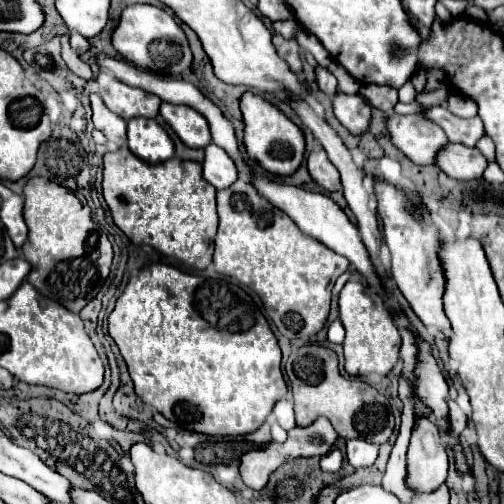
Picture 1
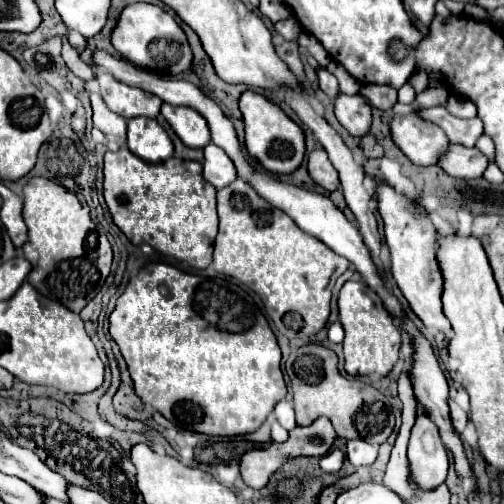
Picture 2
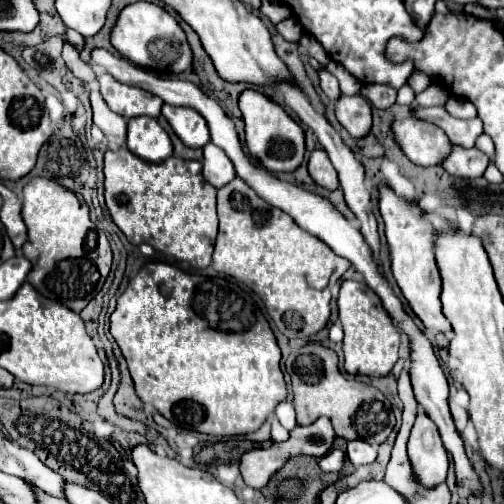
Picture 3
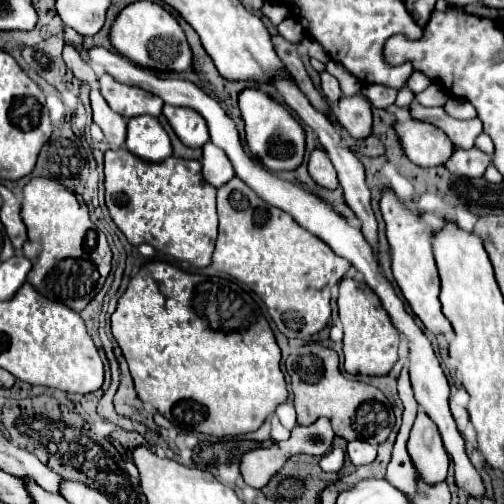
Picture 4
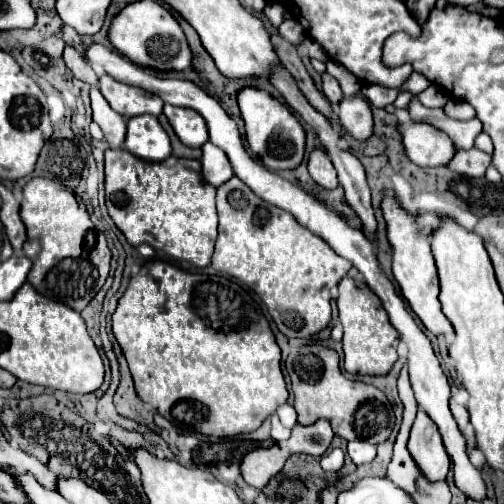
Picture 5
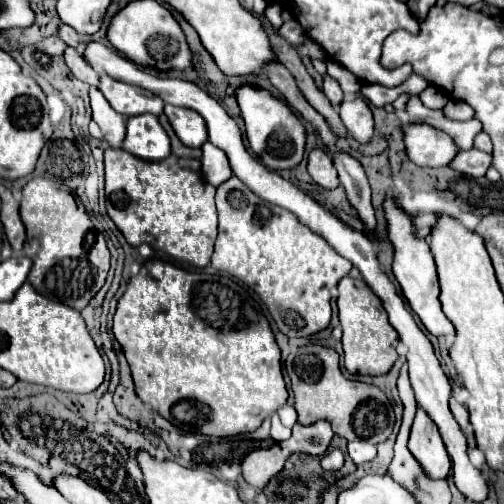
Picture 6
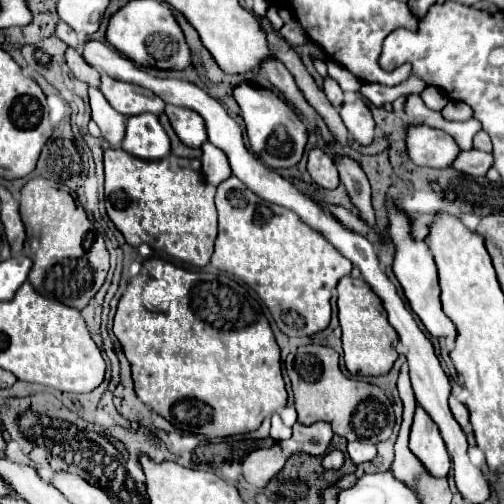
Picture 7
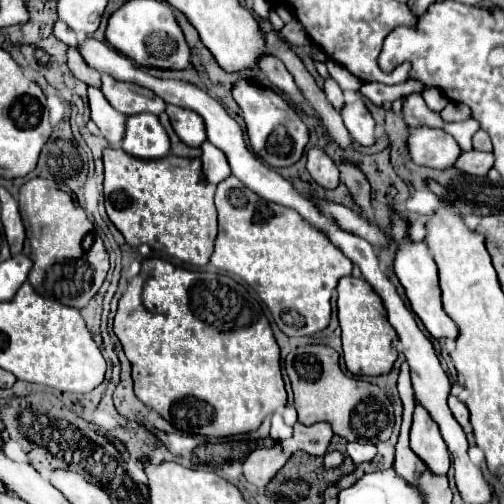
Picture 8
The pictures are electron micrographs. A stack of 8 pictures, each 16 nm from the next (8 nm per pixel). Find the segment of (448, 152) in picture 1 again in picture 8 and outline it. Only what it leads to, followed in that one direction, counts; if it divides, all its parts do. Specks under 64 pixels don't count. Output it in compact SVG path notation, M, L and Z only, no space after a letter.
M470 150L470 152L462 152L454 164L454 168L472 174L472 176L486 176L488 170L494 164L494 154L488 152L480 152L480 150Z

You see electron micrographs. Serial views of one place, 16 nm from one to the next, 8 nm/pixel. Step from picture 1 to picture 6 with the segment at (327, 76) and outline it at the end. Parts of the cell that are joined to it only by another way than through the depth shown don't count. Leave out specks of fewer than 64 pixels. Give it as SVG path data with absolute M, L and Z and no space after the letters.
M324 74L322 92L326 94L326 98L328 98L328 100L330 100L334 106L338 106L338 104L342 102L342 98L344 98L344 94L342 94L342 90L340 90L338 82L336 82L332 76L328 76L328 74Z

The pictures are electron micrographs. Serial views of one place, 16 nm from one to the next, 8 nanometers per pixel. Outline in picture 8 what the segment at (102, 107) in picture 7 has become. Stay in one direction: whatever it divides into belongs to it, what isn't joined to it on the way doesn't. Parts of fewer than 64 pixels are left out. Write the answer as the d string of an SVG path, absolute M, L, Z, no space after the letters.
M88 88L88 102L90 102L90 110L92 110L92 120L96 122L96 126L100 128L102 136L112 144L120 144L122 136L124 136L124 124L126 124L126 116L116 112L108 100L104 98L104 94L98 88Z

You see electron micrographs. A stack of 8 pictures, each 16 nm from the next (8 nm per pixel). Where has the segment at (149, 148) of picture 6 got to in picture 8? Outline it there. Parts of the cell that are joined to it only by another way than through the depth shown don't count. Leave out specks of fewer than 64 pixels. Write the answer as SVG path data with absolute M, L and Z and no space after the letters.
M136 114L126 120L126 134L122 140L122 150L144 160L156 160L170 154L170 138L158 116Z

